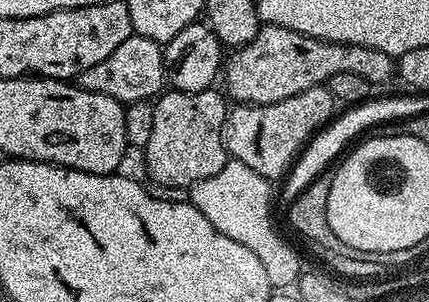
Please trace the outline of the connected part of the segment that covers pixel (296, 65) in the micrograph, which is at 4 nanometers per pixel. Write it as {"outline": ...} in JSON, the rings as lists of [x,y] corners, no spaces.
{"outline":[[[260,25],[257,36],[249,40],[249,44],[238,47],[231,59],[225,62],[225,76],[227,74],[227,90],[236,103],[249,106],[268,106],[277,104],[281,100],[289,100],[289,96],[297,96],[297,92],[305,92],[305,88],[322,86],[326,84],[337,72],[349,72],[352,76],[361,76],[361,80],[378,84],[387,82],[397,70],[397,62],[394,57],[385,52],[377,52],[377,48],[365,48],[364,46],[351,46],[340,42],[322,42],[320,38],[305,36],[301,32],[293,32],[289,28],[280,26]]]}

